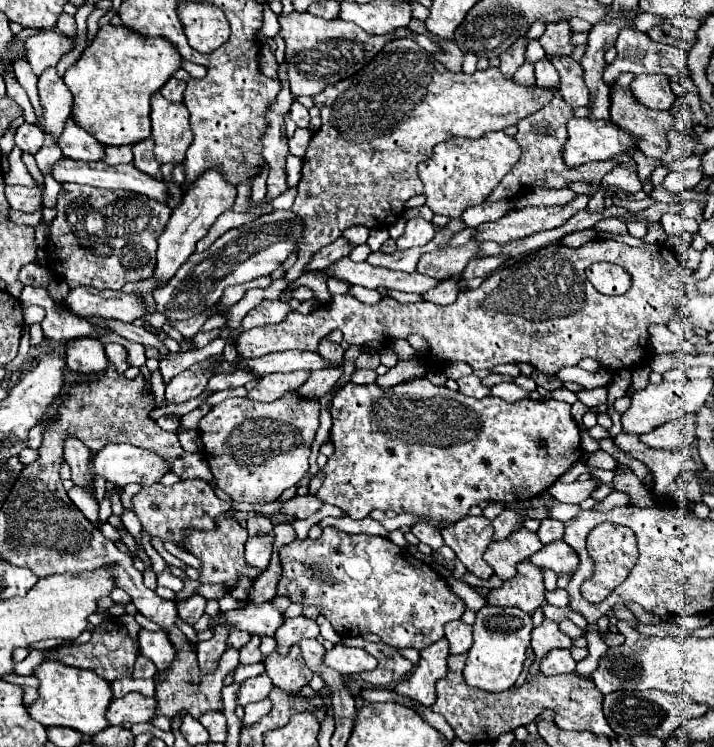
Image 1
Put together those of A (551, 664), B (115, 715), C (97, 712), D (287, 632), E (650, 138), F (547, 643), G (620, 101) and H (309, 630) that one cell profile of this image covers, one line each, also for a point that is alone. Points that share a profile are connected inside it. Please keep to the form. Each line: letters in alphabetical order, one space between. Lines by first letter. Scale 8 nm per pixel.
A
B
C
D H
E G
F

